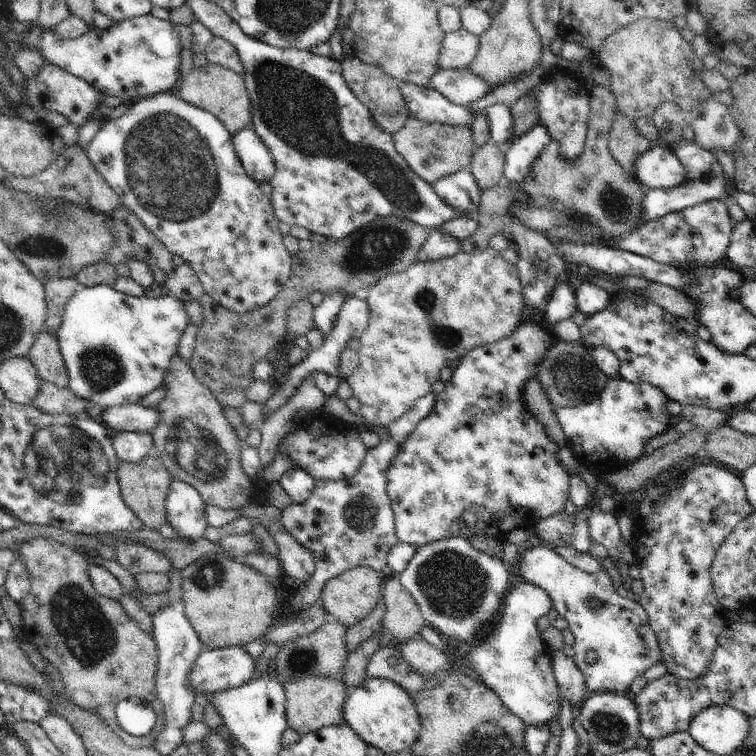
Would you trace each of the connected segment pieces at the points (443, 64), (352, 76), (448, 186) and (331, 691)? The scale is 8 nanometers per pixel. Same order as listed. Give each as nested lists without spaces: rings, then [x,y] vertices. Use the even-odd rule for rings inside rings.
[[[463,27],[446,33],[443,39],[439,66],[441,69],[464,69],[476,58],[479,37],[467,32]]]
[[[351,55],[344,56],[340,62],[347,88],[368,108],[374,123],[392,136],[400,132],[410,118],[408,106],[401,94],[400,82],[387,76],[379,67],[362,63]]]
[[[468,169],[446,176],[432,186],[440,199],[454,207],[459,216],[477,219],[482,190]]]
[[[342,674],[335,678],[310,676],[300,681],[291,681],[283,686],[286,703],[287,727],[301,736],[308,735],[325,727],[340,725],[343,721],[343,707],[347,700],[347,689],[341,680]]]

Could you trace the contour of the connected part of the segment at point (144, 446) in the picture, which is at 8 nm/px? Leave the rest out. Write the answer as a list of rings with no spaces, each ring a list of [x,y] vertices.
[[[120,431],[112,440],[114,451],[121,462],[140,463],[154,446],[152,436],[146,432]]]

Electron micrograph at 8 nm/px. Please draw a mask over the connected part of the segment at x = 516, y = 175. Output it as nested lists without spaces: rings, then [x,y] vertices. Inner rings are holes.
[[[538,124],[530,132],[514,141],[505,152],[504,178],[507,183],[520,185],[529,176],[535,161],[551,142],[546,128]]]

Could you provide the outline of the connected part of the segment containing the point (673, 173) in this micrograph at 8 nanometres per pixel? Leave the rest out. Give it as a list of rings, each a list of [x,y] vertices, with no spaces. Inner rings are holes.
[[[663,143],[642,154],[635,168],[636,180],[649,189],[670,189],[687,184],[686,168]]]

